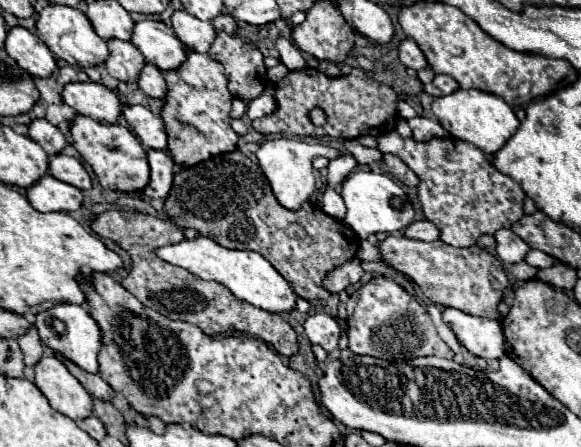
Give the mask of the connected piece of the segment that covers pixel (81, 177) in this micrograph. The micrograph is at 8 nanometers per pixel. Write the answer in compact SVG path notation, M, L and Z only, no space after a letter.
M62 153L52 157L50 159L50 175L64 181L64 183L70 183L70 185L74 185L82 191L92 189L92 179L90 179L88 171L74 157L68 157L68 155L62 155Z

